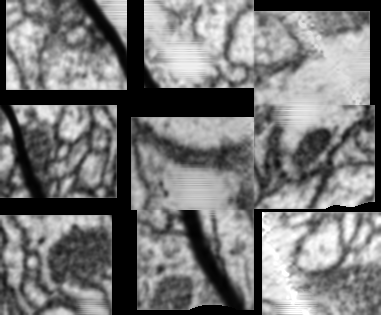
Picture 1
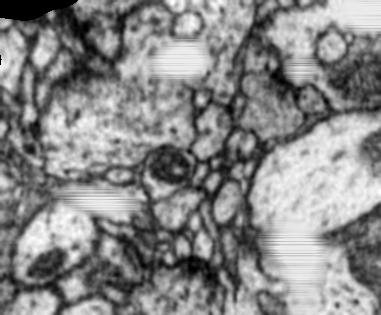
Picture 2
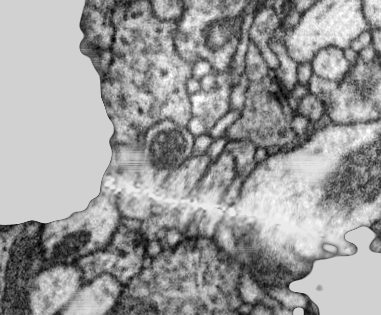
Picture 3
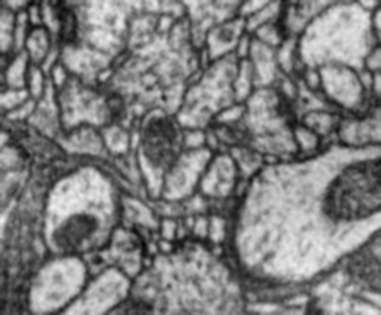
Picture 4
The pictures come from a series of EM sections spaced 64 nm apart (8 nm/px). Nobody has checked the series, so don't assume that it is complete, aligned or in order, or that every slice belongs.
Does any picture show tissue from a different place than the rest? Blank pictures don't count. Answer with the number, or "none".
none

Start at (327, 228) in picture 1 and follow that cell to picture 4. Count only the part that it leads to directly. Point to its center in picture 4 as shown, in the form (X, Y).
(342, 87)

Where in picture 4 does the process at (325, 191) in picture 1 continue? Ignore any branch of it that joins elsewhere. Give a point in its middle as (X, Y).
(108, 290)

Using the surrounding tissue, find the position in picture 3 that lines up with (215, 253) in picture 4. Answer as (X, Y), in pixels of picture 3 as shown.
(219, 254)

